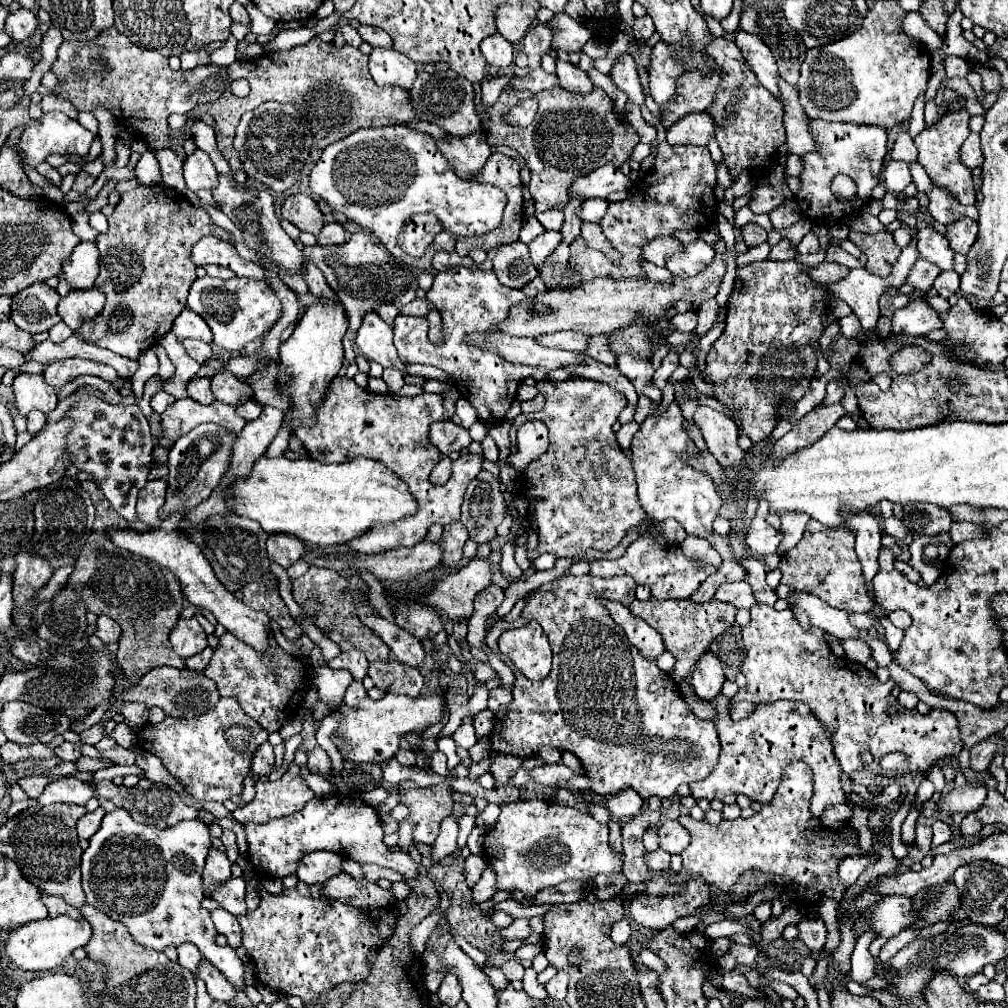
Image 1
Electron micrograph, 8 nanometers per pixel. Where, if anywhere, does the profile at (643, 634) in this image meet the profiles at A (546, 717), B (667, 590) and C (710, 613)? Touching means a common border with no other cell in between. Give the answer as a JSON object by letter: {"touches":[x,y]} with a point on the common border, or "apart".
{"A":{"touches":[622,628]},"B":"apart","C":{"touches":[648,625]}}

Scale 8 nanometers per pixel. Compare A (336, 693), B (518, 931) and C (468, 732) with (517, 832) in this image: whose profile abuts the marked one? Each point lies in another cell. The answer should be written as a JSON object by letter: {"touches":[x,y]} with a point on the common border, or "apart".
{"A":"apart","B":"apart","C":"apart"}

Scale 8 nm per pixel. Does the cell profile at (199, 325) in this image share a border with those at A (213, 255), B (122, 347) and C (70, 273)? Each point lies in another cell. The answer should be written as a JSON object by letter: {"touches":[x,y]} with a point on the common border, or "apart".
{"A":"apart","B":{"touches":[176,317]},"C":"apart"}

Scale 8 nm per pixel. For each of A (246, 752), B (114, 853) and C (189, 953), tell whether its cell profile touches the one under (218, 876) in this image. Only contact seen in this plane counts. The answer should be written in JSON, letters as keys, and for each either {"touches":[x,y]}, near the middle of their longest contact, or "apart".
{"A":"apart","B":{"touches":[202,872]},"C":"apart"}

